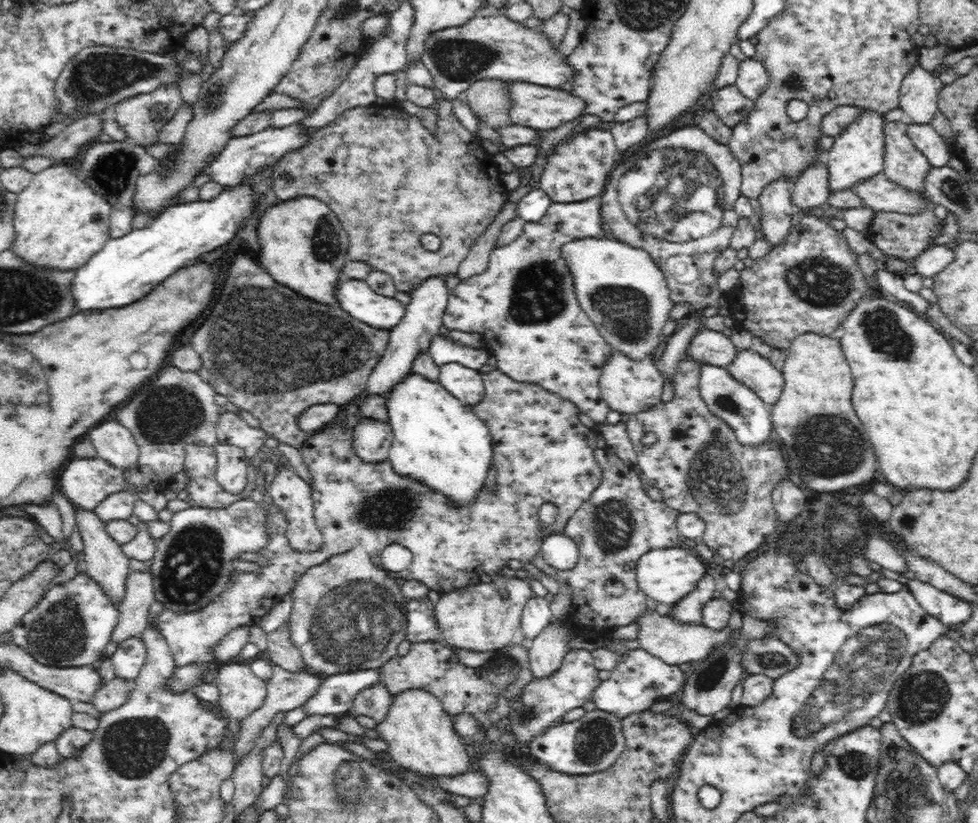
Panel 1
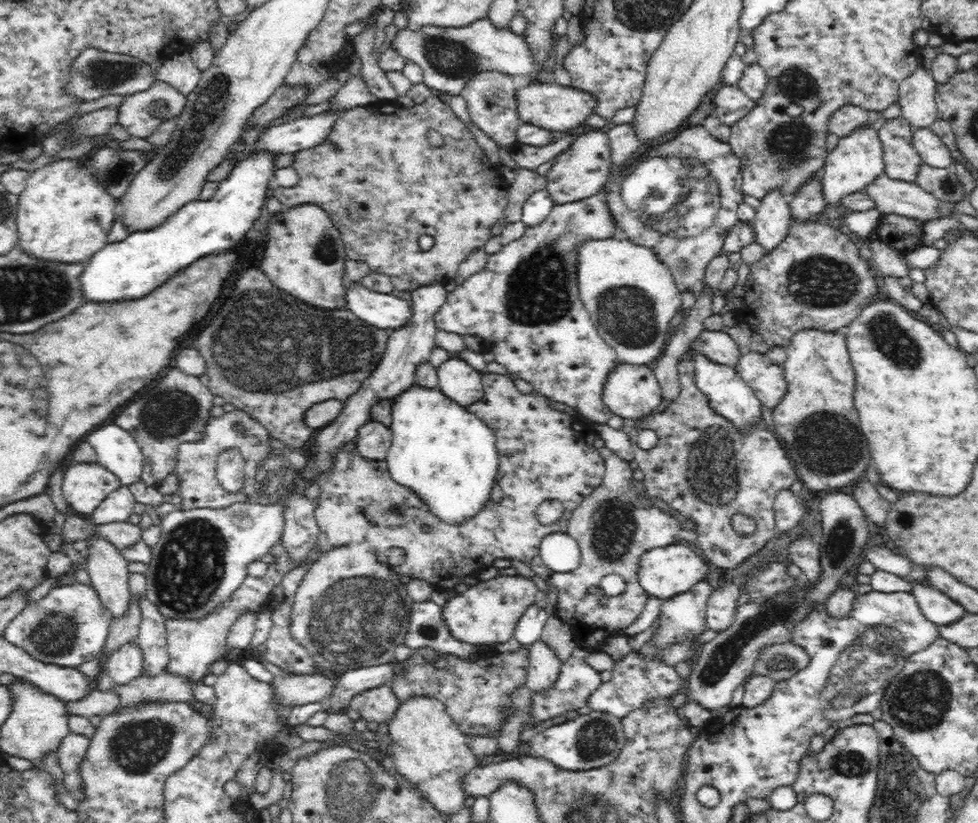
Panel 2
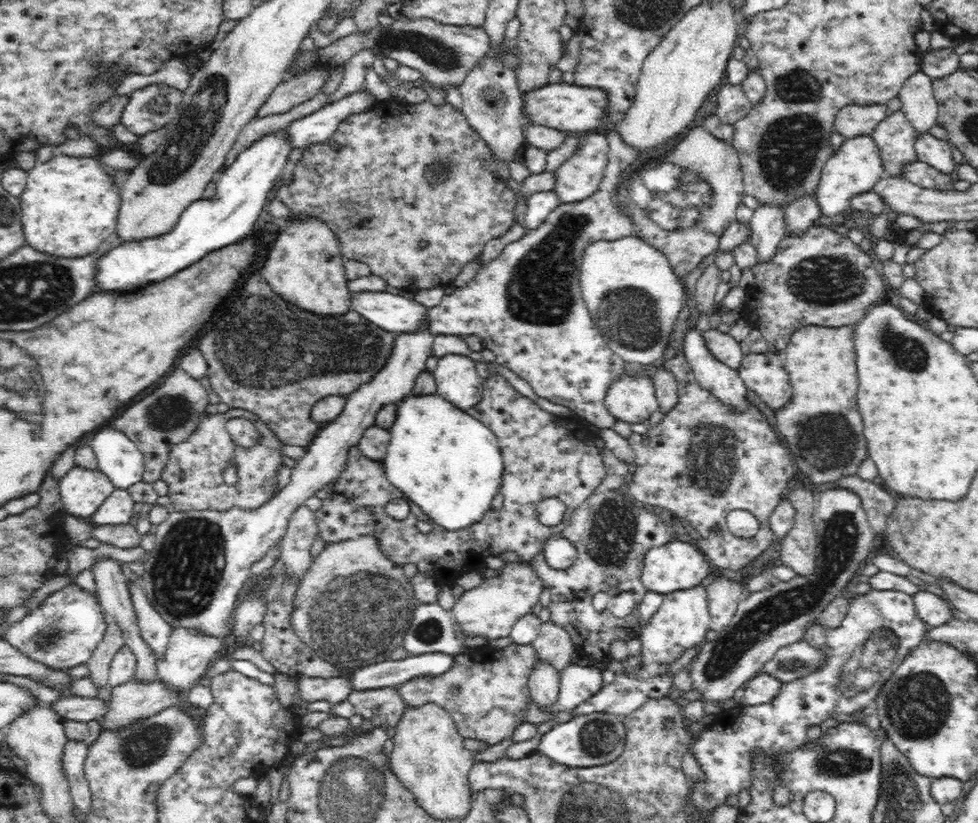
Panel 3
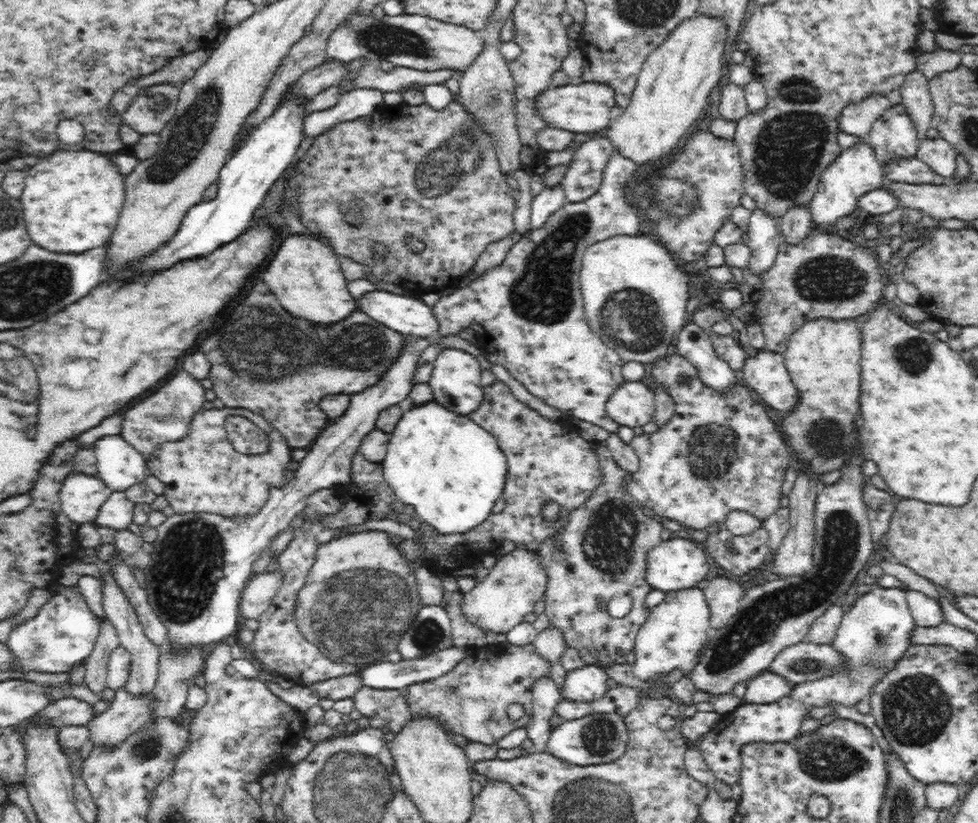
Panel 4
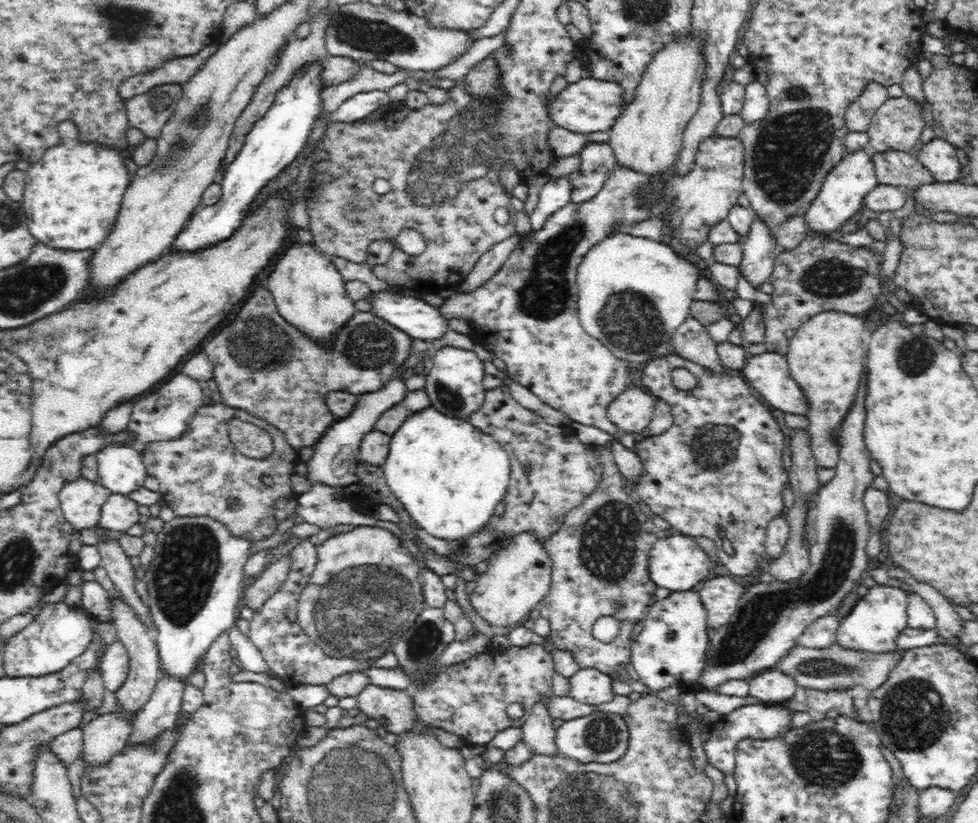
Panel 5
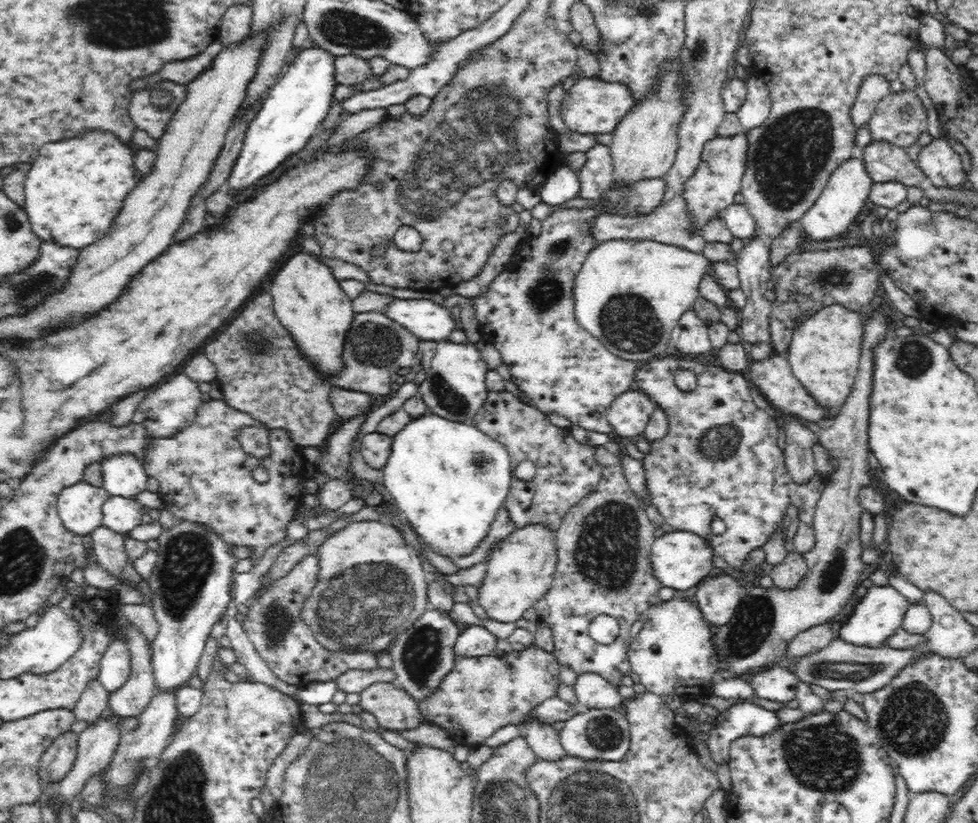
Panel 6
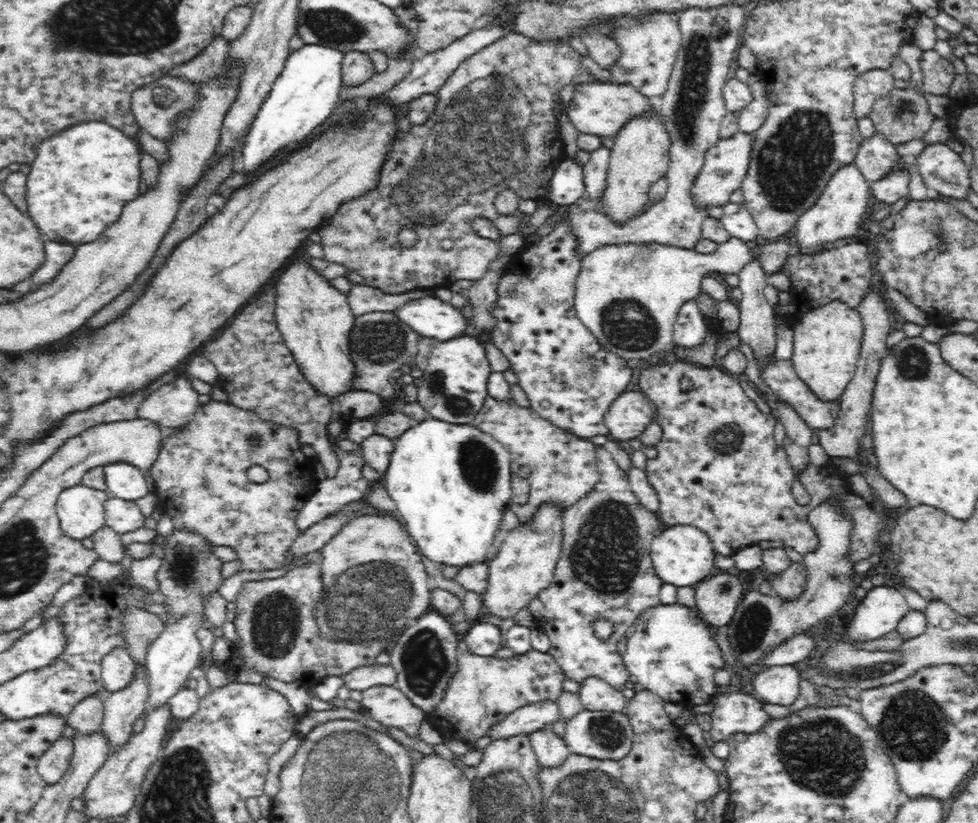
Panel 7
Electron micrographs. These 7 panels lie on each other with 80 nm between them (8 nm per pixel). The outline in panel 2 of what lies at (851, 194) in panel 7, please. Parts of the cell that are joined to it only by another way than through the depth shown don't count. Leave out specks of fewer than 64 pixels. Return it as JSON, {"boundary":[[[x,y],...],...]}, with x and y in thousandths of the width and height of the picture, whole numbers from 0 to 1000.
{"boundary":[[[890,152],[878,153],[867,165],[858,166],[857,177],[848,183],[837,211],[846,256],[850,261],[855,260],[857,250],[860,249],[860,243],[864,238],[883,233],[883,230],[899,214],[902,214],[904,209],[902,174],[898,169],[897,156]]]}

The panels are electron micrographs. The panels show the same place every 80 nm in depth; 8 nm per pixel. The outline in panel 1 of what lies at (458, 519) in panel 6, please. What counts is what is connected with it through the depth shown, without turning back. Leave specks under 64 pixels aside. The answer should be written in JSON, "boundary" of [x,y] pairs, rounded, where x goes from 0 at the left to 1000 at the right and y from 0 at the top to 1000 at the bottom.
{"boundary":[[[427,453],[415,457],[415,462],[409,464],[395,484],[397,513],[403,532],[396,558],[403,572],[436,588],[444,599],[454,601],[456,611],[464,618],[480,616],[492,598],[504,564],[504,535],[497,514],[482,496],[461,481],[449,464],[439,463]]]}

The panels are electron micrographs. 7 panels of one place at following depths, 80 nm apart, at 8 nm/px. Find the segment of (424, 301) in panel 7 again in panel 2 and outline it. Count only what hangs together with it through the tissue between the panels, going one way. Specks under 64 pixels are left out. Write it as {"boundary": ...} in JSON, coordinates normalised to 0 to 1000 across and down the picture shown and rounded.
{"boundary":[[[363,343],[357,344],[354,356],[356,378],[364,383],[366,389],[371,388],[396,403],[413,399],[423,382],[423,375],[415,365],[401,357],[379,355]]]}

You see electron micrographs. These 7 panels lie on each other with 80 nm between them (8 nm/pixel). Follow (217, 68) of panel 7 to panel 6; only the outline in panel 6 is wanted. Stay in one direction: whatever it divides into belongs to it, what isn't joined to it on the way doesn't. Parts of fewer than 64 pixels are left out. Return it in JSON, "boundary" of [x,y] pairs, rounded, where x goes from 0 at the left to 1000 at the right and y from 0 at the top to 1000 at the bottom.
{"boundary":[[[225,49],[220,50],[218,53],[215,53],[209,63],[187,74],[170,77],[161,91],[155,91],[151,96],[135,98],[134,104],[141,111],[147,107],[151,100],[160,101],[164,97],[175,97],[176,100],[191,103],[194,98],[197,98],[203,89],[208,89],[211,84],[214,84],[220,68],[223,68],[229,58],[230,56],[227,55]]]}

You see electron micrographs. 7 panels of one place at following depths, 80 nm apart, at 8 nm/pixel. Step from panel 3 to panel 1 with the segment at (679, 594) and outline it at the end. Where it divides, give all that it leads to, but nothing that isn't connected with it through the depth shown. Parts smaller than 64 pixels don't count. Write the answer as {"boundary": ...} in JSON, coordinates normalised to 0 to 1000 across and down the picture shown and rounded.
{"boundary":[[[724,699],[718,701],[703,724],[683,736],[683,742],[685,742],[683,748],[687,750],[691,757],[718,758],[719,736],[729,728],[730,719],[732,719],[730,702]]]}

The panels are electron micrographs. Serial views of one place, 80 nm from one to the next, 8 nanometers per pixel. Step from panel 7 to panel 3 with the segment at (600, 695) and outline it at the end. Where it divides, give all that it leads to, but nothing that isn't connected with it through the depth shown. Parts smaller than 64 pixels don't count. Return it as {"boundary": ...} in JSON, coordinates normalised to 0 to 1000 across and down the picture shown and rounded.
{"boundary":[[[581,807],[572,820],[572,846],[562,865],[584,865],[591,855],[607,846],[617,835],[616,815],[604,807],[597,810]]]}

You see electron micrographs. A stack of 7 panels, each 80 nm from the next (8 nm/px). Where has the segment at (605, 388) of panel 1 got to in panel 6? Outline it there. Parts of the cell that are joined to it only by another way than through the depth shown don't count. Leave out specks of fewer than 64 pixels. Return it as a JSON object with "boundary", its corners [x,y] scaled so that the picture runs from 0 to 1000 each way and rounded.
{"boundary":[[[645,474],[627,486],[620,508],[631,530],[652,530],[657,527],[665,504],[672,496],[672,491],[657,476]]]}

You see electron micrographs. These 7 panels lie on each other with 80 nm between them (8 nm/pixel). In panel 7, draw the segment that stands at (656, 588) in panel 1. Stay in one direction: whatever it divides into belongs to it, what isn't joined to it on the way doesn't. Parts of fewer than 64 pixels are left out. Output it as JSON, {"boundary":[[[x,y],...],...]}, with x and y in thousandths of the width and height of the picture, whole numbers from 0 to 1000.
{"boundary":[[[706,638],[684,639],[669,652],[665,661],[665,676],[668,683],[670,697],[677,707],[685,707],[689,712],[708,712],[726,701],[728,690],[731,688],[730,662],[725,651],[719,645],[706,640]]]}

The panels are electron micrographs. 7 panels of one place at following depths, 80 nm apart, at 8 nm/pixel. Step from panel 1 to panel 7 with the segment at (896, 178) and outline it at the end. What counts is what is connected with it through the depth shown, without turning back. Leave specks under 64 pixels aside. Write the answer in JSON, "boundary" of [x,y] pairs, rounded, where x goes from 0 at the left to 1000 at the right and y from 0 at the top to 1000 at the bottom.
{"boundary":[[[935,107],[912,108],[895,124],[889,142],[896,151],[895,160],[901,160],[913,176],[943,169],[951,152],[957,146],[957,141],[951,137],[949,125],[943,113]]]}

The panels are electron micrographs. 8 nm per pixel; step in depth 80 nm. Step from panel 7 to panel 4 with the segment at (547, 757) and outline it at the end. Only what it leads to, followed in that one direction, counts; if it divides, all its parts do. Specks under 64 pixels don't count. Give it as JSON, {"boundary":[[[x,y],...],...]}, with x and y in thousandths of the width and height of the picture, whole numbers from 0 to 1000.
{"boundary":[[[554,823],[544,837],[544,863],[542,875],[537,883],[540,898],[544,902],[545,914],[560,914],[559,900],[562,899],[565,885],[562,875],[567,868],[567,858],[576,849],[563,823]]]}

